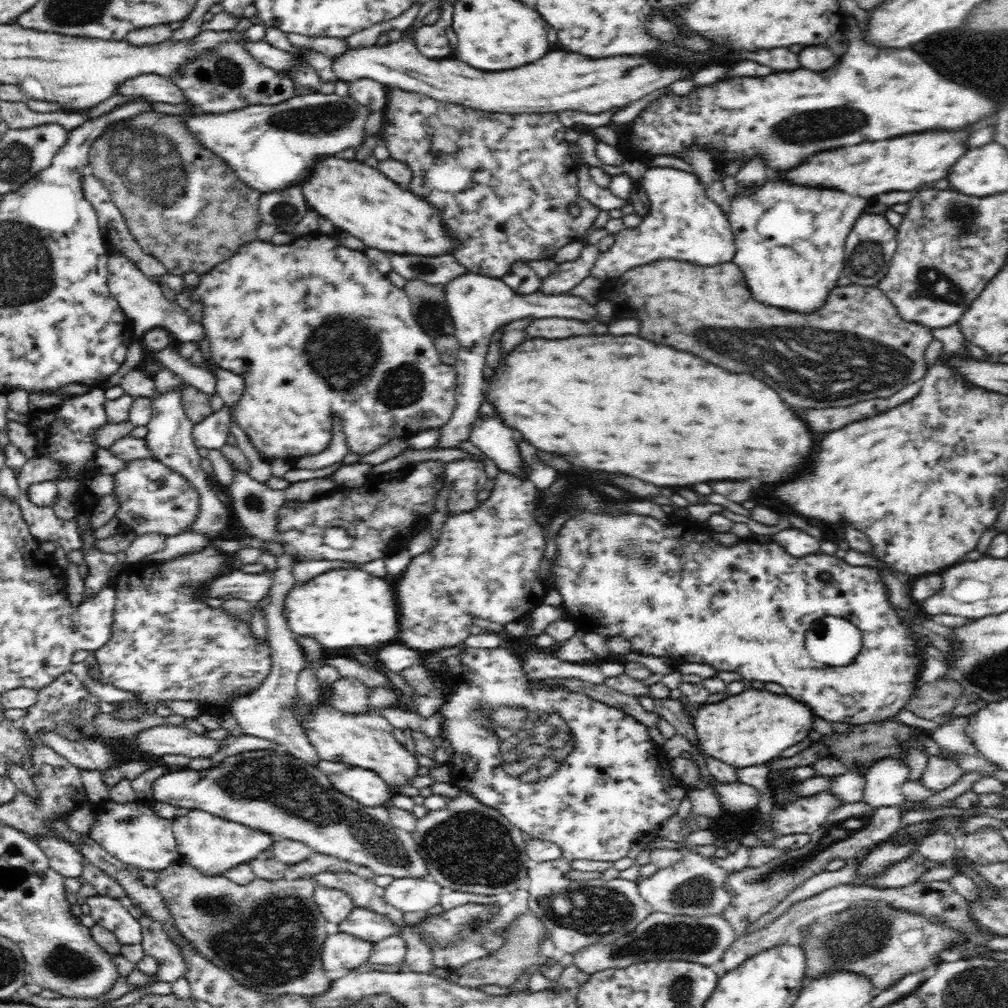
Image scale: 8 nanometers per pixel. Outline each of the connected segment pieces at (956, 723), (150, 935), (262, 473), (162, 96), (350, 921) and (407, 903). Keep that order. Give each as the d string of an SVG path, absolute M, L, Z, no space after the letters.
M946 714L944 722L938 724L936 728L928 731L927 734L938 744L940 754L937 756L942 760L954 762L958 765L960 756L979 756L982 757L980 749L968 736L968 728L971 726L971 716L964 714Z
M141 914L139 923L141 924L142 940L144 952L158 961L158 970L153 979L146 981L143 985L130 985L129 992L148 988L158 982L168 982L172 984L178 980L185 971L185 962L179 953L179 946L176 946L168 937L160 923Z
M230 409L230 416L230 433L233 433L237 437L237 447L242 450L242 453L248 458L248 461L250 461L248 475L252 480L255 479L260 483L266 484L273 476L268 461L252 446L252 443L246 436L246 432L244 432L244 429L236 422L235 411L232 409Z
M146 74L126 82L118 93L166 104L191 104L174 81L155 74Z
M354 908L350 916L339 924L339 932L343 932L370 943L380 942L388 936L403 937L402 927L386 915L372 912L364 908Z
M426 877L396 878L385 888L384 898L389 905L404 912L426 914L436 904L440 904L443 886Z

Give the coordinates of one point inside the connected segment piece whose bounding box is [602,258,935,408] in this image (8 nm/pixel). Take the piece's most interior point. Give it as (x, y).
(856, 347)

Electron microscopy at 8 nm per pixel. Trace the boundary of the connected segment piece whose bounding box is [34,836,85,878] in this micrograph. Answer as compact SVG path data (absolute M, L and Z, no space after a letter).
M34 838L48 856L52 870L65 878L78 878L84 870L85 859L71 844L55 838Z

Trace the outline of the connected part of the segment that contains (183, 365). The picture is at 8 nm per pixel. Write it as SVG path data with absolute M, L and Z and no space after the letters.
M173 348L152 352L158 361L164 363L165 368L170 369L174 374L184 379L189 386L207 394L209 397L217 393L216 381L209 368L202 368L192 362L189 357L180 355L180 351Z

